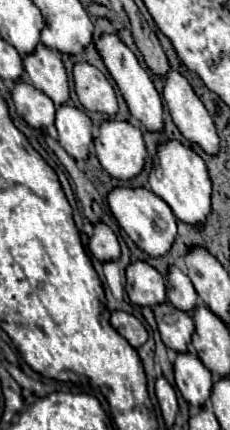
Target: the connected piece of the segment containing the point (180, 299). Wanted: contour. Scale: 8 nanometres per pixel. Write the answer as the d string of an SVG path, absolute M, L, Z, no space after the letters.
M168 266L168 288L166 288L166 298L172 302L176 308L184 312L192 312L198 304L198 294L190 282L190 278L178 268L178 266Z

